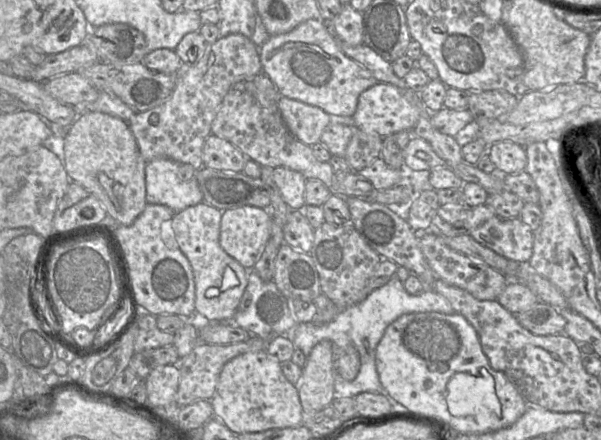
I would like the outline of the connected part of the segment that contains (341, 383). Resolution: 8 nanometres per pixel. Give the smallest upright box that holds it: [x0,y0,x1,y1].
[289,276,455,398]

